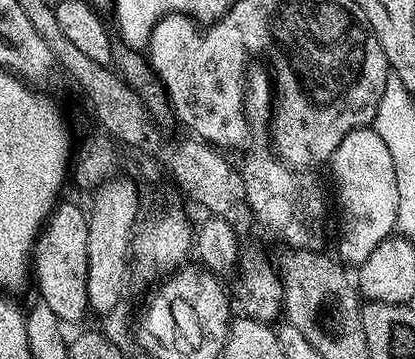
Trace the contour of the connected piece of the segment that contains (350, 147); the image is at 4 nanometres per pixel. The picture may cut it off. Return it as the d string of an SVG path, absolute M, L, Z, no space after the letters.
M374 127L355 128L349 134L345 134L345 138L341 138L341 146L337 146L337 150L331 156L329 161L329 169L331 168L331 176L335 179L335 204L339 207L339 228L343 233L339 236L339 252L337 256L344 265L358 266L365 262L365 258L369 258L369 254L373 254L373 250L377 250L377 246L381 246L381 242L385 242L396 231L395 223L397 222L397 170L393 170L393 158L389 154L385 142L381 142L381 134L375 132Z

